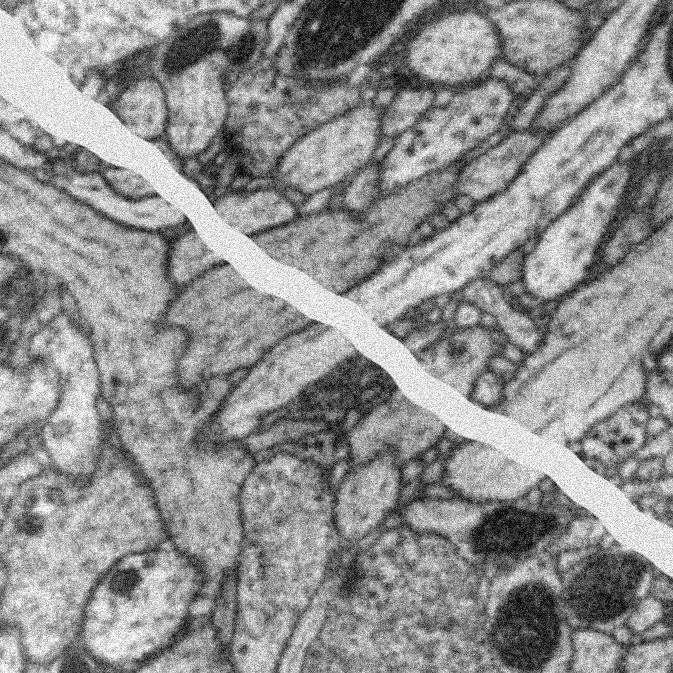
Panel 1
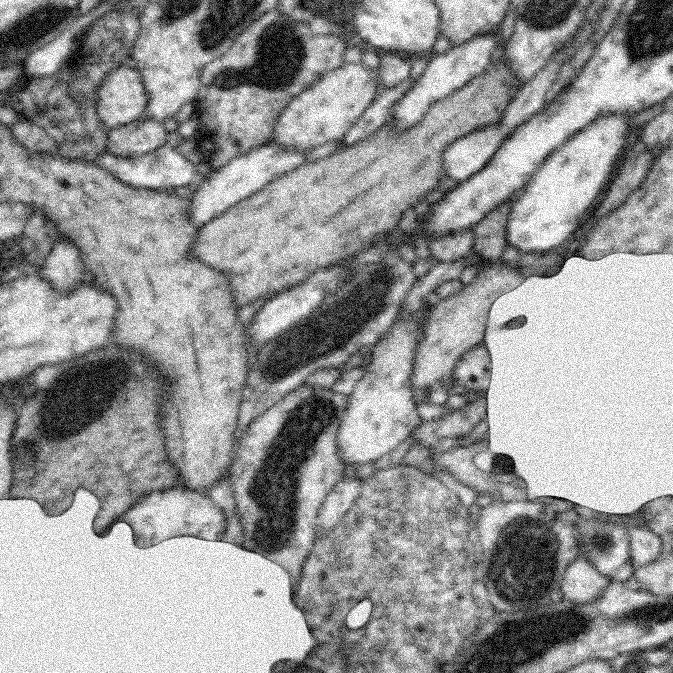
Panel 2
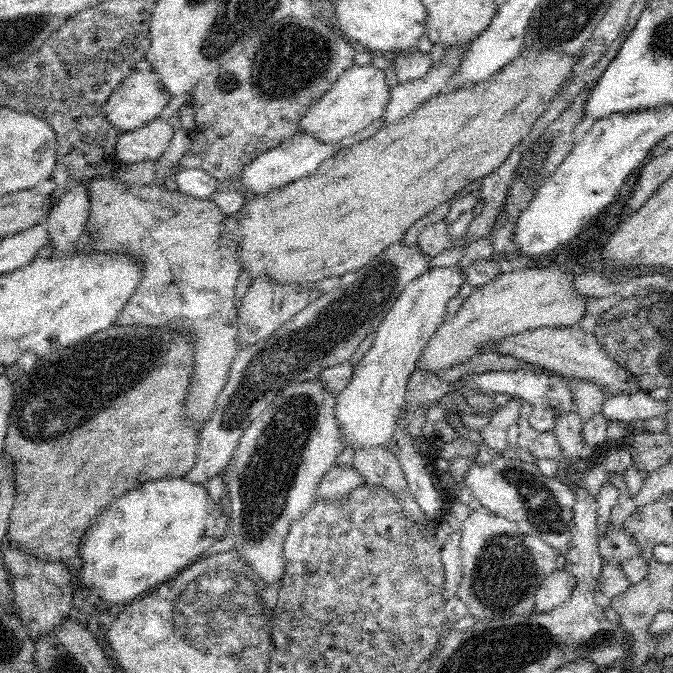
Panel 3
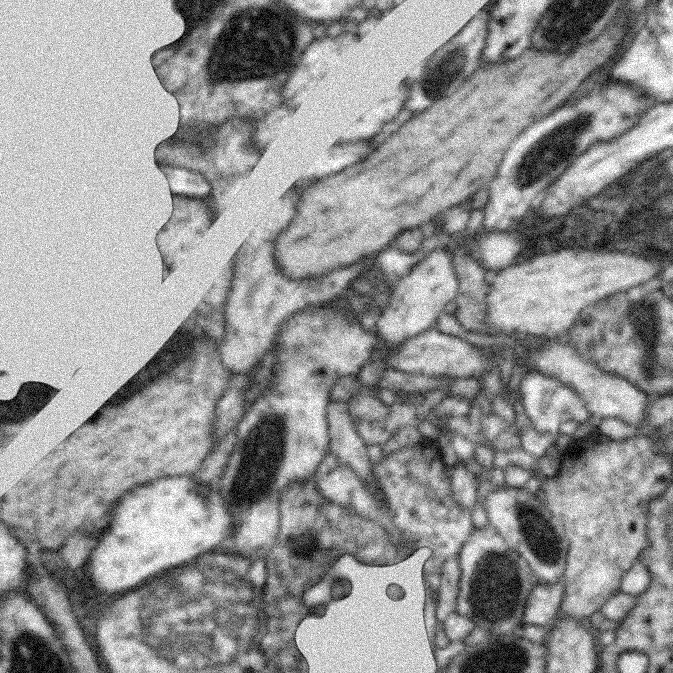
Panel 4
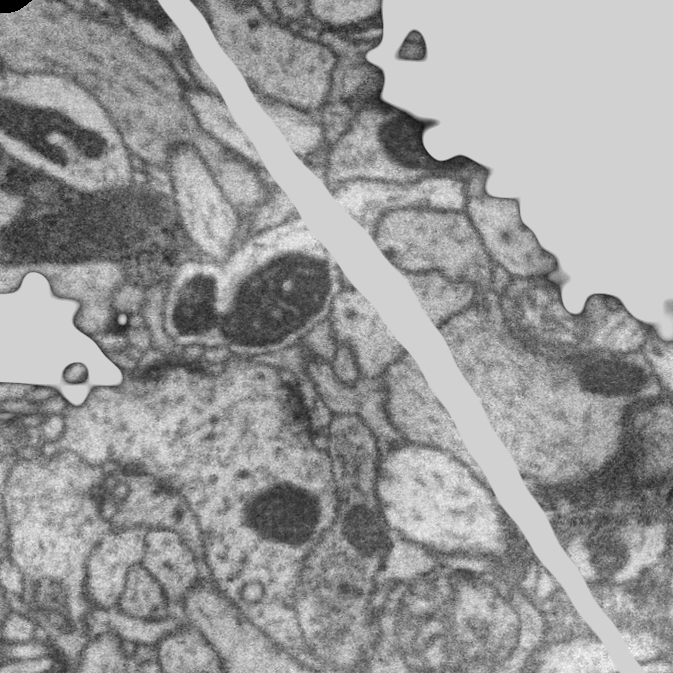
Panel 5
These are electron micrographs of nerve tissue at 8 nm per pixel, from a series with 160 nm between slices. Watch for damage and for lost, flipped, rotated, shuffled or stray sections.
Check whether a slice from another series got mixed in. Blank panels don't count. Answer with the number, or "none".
none

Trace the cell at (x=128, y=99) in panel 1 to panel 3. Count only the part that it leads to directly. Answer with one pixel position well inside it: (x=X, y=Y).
(x=140, y=98)

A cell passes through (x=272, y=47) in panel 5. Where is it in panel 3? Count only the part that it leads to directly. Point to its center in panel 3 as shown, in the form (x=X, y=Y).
(x=360, y=96)

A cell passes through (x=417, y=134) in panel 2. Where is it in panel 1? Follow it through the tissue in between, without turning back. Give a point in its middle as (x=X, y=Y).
(x=237, y=313)

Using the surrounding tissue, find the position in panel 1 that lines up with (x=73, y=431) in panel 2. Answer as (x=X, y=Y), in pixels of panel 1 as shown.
(x=81, y=486)

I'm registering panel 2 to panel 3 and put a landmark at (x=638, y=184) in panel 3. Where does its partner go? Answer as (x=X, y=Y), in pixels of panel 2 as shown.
(x=646, y=161)

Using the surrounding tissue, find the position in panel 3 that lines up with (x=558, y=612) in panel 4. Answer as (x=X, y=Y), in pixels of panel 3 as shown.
(x=573, y=596)

